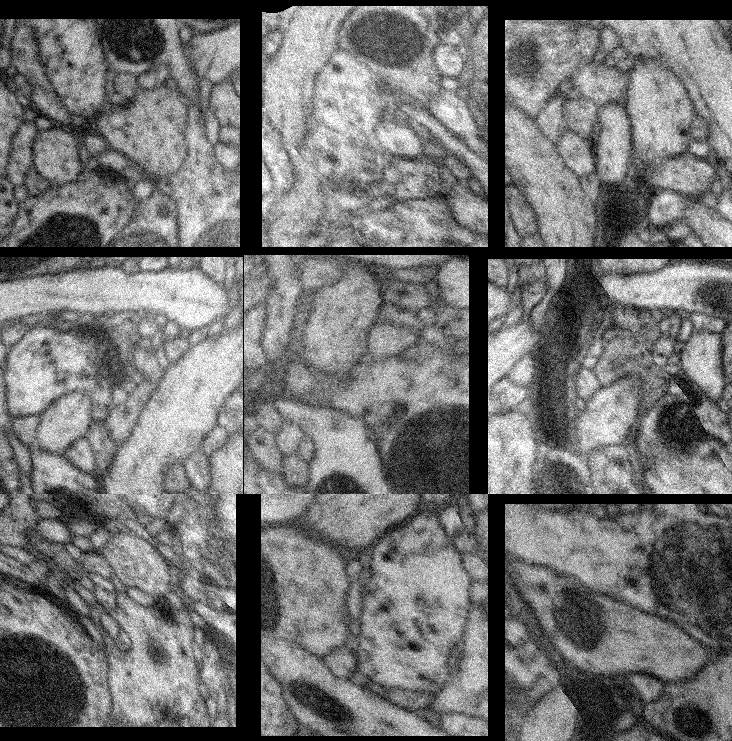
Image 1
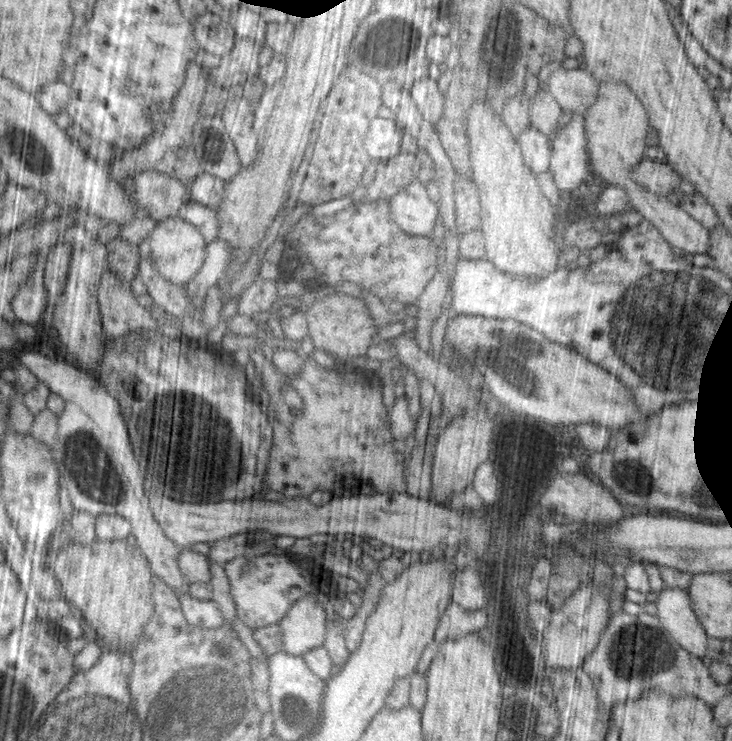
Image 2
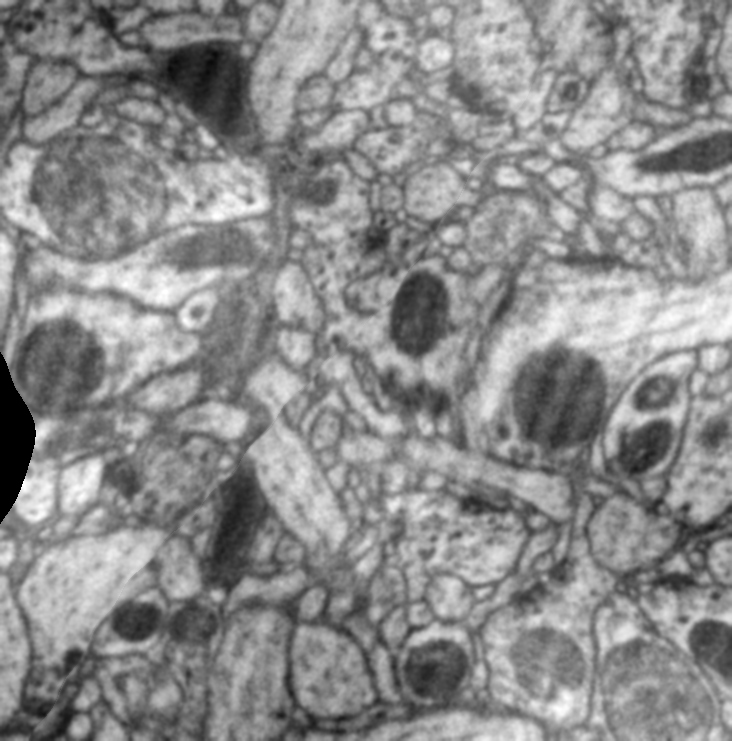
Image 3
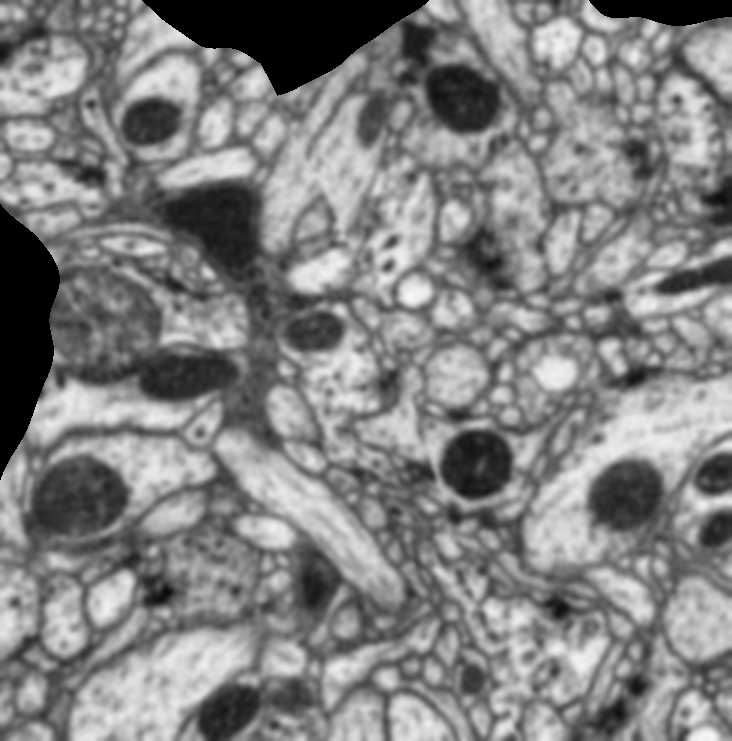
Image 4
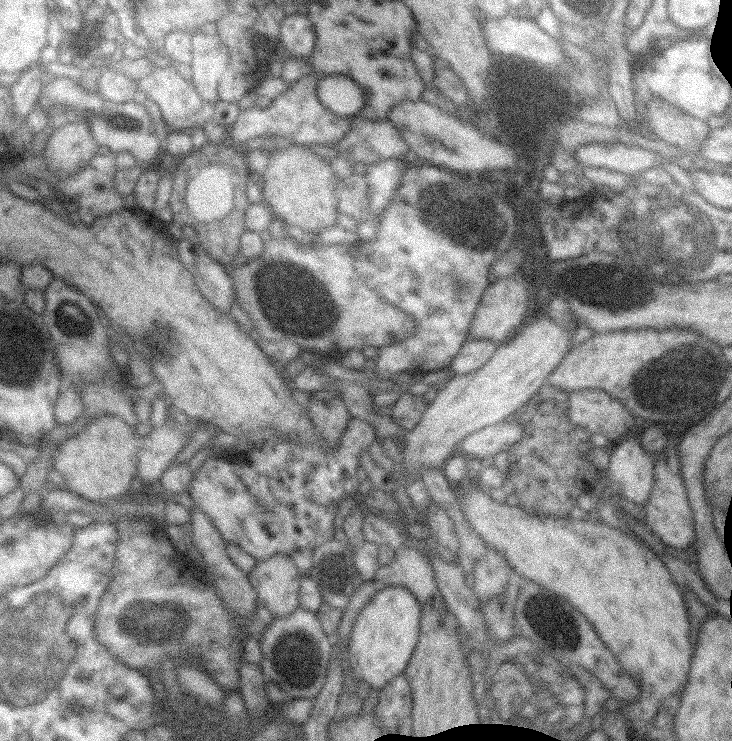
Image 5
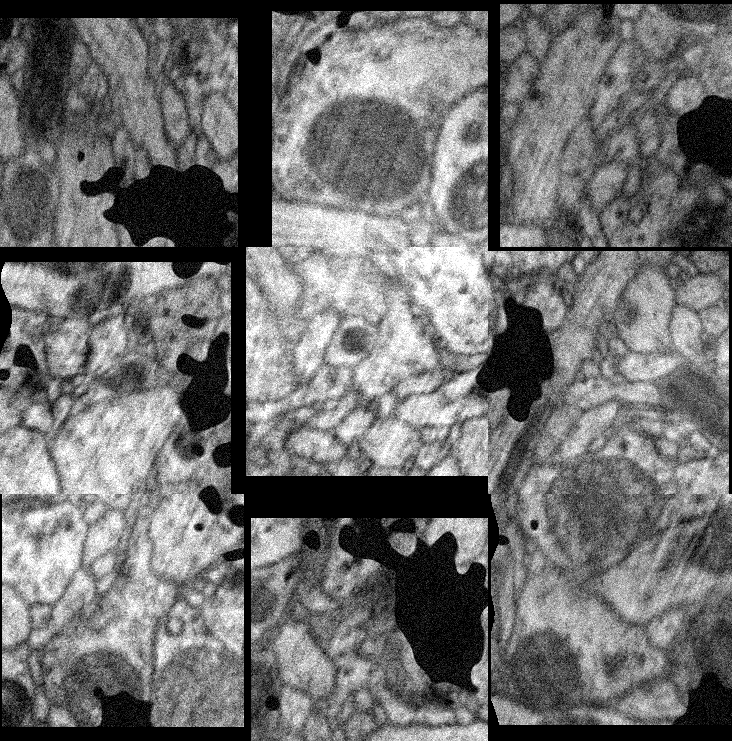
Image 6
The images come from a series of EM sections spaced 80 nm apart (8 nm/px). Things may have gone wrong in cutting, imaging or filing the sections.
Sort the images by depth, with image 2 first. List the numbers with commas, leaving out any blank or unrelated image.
2, 1, 6, 3, 4, 5

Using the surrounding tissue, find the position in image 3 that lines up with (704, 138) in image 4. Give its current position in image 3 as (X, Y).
(680, 19)

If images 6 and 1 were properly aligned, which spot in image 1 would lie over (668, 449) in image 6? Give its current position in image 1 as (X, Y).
(634, 511)

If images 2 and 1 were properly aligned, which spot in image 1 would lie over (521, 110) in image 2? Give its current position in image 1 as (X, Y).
(557, 123)

